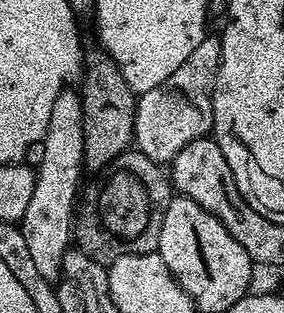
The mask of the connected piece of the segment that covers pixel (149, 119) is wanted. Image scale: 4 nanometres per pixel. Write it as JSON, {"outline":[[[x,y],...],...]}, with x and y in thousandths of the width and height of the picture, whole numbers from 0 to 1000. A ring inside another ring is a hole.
{"outline":[[[750,109],[725,112],[722,131],[701,147],[687,147],[687,160],[673,160],[673,173],[658,173],[658,198],[644,198],[644,211],[630,211],[630,224],[616,224],[616,236],[602,236],[602,249],[588,249],[588,262],[493,297],[479,310],[482,348],[468,367],[468,460],[518,508],[542,511],[553,524],[592,527],[616,505],[616,492],[630,492],[630,479],[644,479],[644,466],[690,447],[718,447],[746,425],[750,291],[775,195],[775,125]]]}

